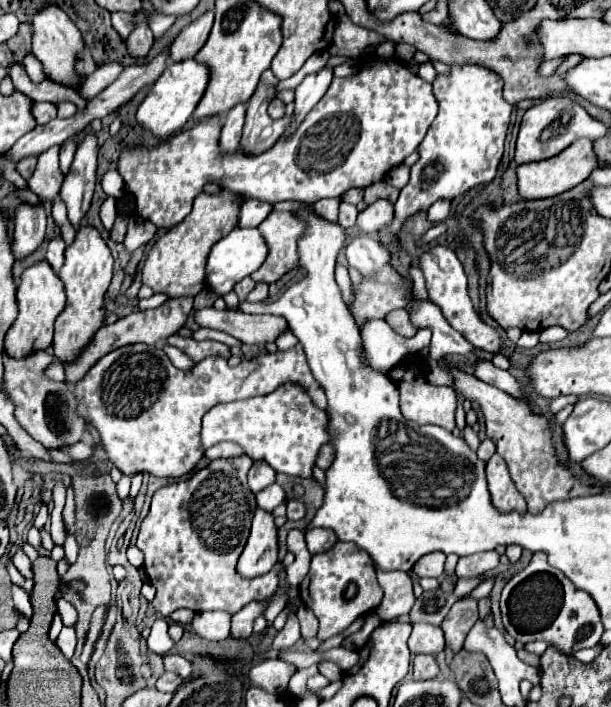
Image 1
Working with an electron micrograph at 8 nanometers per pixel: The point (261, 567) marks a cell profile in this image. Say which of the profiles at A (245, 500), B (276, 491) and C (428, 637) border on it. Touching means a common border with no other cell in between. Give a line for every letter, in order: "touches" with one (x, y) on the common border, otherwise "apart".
A: touches (243, 549)
B: touches (265, 509)
C: apart

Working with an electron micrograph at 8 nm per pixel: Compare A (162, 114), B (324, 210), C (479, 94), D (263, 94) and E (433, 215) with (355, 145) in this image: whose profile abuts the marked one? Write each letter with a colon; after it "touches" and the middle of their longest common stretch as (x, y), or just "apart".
A: touches (175, 132)
B: touches (326, 198)
C: touches (434, 118)
D: touches (263, 151)
E: apart

